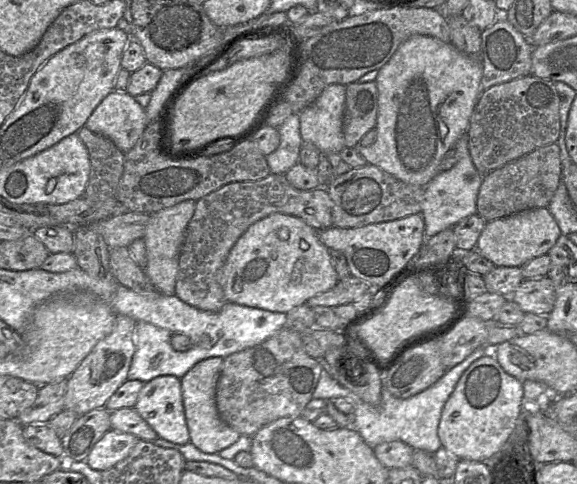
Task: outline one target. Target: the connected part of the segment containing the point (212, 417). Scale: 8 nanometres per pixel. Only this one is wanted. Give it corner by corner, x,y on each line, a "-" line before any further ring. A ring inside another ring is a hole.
211,357
202,360
181,378
185,418
190,436
189,442
207,454
219,453
233,445
241,436
221,419
216,406
217,382
223,359
221,357

